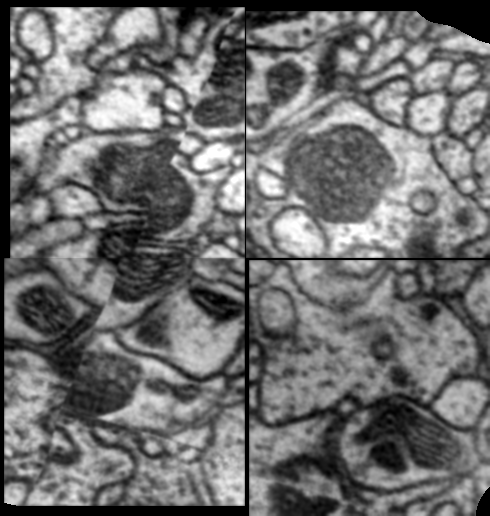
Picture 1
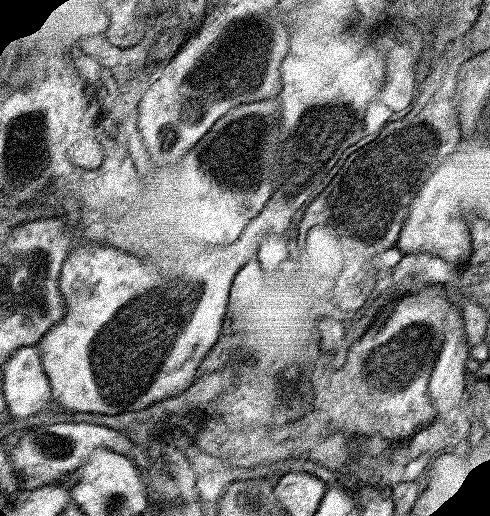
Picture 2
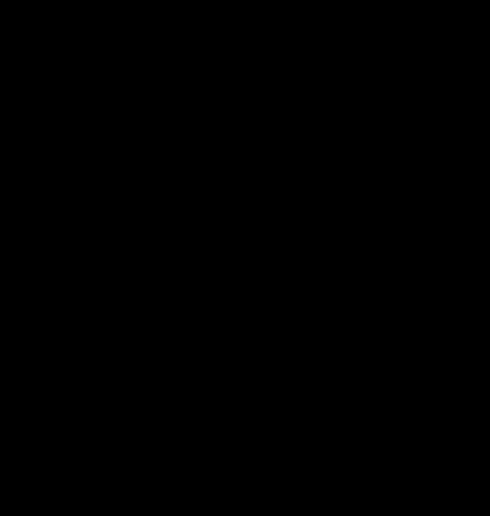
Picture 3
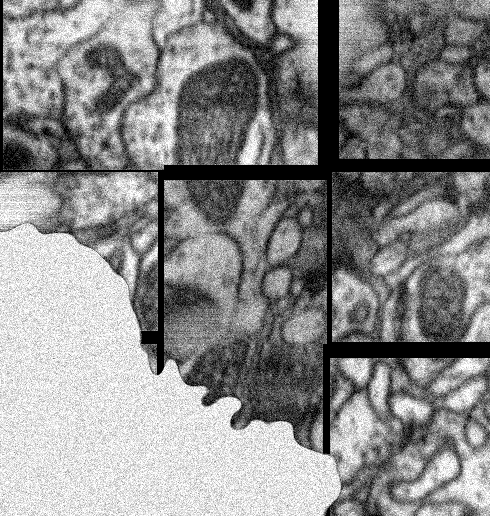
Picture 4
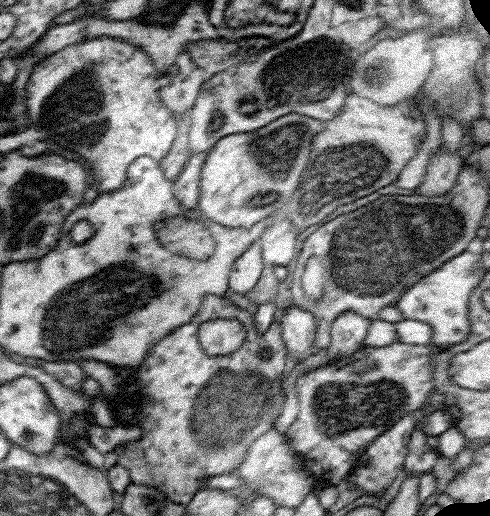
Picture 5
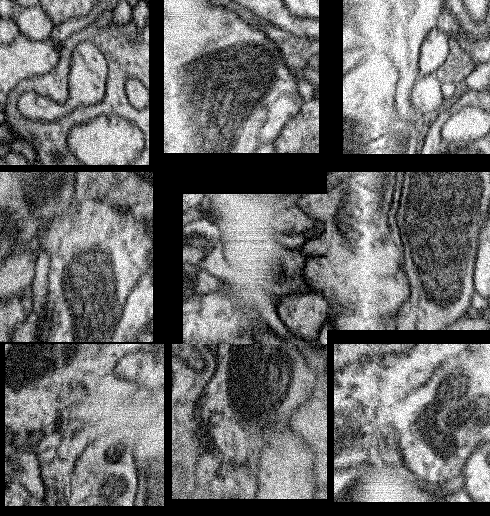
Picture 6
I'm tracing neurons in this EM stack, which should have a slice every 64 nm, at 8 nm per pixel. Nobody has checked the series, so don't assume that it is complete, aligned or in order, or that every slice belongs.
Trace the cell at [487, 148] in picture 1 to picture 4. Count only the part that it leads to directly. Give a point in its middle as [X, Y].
[459, 33]

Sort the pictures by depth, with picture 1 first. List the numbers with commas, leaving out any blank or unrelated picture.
1, 5, 6, 2, 4

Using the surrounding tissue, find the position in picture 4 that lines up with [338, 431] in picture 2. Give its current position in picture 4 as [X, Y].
[456, 206]

